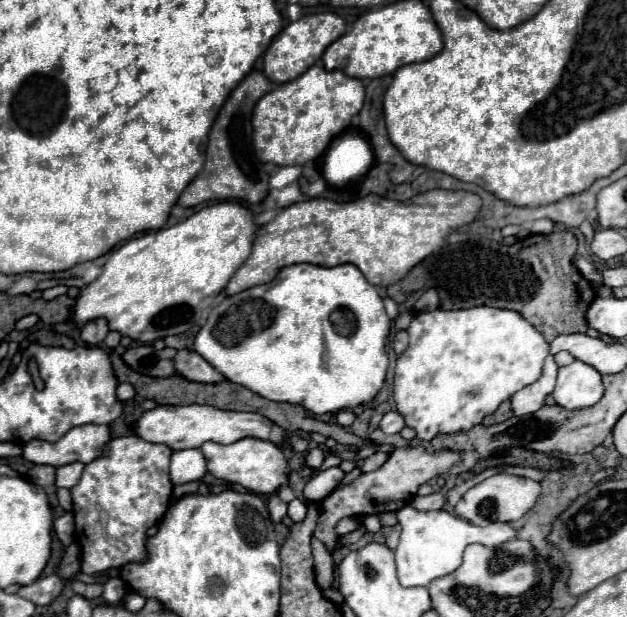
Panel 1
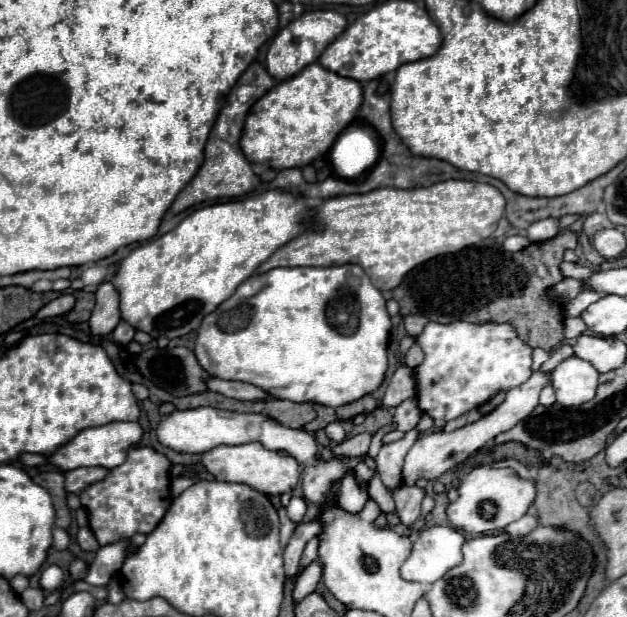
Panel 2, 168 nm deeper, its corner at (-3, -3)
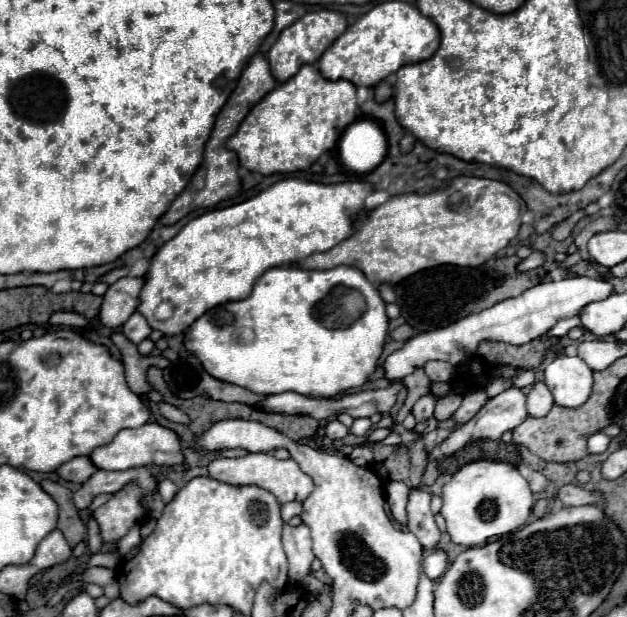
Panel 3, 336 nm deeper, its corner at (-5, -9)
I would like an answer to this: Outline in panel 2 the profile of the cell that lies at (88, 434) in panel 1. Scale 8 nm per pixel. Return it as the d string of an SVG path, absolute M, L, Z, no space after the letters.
M110 422L98 428L86 428L78 432L70 442L60 446L54 454L48 456L48 462L62 472L80 468L80 466L102 466L102 468L116 468L126 460L126 450L138 444L142 438L142 428L138 422Z

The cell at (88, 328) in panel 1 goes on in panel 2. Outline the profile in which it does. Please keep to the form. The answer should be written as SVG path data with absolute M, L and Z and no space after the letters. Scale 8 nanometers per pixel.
M102 282L96 290L96 306L90 316L90 332L94 336L108 336L120 322L118 294L112 282Z

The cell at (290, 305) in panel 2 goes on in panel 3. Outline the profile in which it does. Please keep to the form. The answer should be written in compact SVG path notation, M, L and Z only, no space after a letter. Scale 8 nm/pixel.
M278 266L278 268L270 268L254 284L254 290L248 298L236 300L236 302L226 302L222 306L216 306L212 310L204 312L184 332L184 346L192 354L196 354L196 358L202 362L204 370L210 376L216 376L218 380L224 380L224 382L230 382L230 384L240 384L242 388L248 388L252 392L280 394L280 392L290 390L290 392L300 392L304 396L336 396L336 392L344 392L348 388L358 388L368 380L370 372L374 372L374 368L378 364L378 358L382 354L386 334L388 334L388 316L386 316L386 310L384 310L384 302L358 268L354 268L354 266L336 266L336 268L330 268L330 270L304 270L304 268L298 268L298 266Z

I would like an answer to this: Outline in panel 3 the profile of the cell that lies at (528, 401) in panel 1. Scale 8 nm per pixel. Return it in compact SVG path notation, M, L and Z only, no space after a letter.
M508 388L494 398L488 398L480 412L468 424L454 430L450 438L440 444L438 454L450 456L478 438L500 440L506 430L514 430L526 420L526 416L526 394L518 388Z

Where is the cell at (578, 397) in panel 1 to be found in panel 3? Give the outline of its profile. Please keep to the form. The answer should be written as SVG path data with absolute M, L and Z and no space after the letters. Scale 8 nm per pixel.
M558 356L546 366L544 374L544 382L550 388L554 402L560 406L578 408L592 392L592 370L578 356Z

